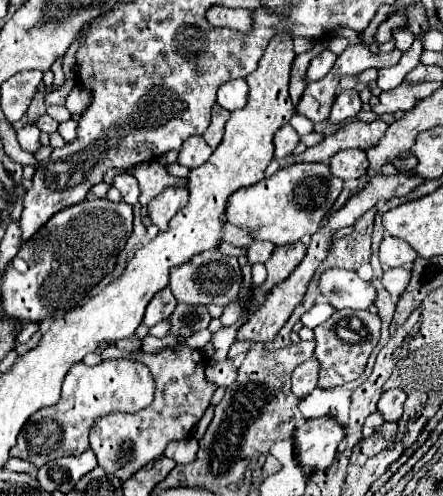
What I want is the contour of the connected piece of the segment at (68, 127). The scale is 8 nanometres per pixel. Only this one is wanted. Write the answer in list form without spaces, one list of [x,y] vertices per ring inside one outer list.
[[[70,119],[66,123],[60,123],[60,127],[58,127],[58,133],[64,137],[66,143],[70,143],[70,141],[76,139],[76,131],[78,131],[78,123],[74,119]]]

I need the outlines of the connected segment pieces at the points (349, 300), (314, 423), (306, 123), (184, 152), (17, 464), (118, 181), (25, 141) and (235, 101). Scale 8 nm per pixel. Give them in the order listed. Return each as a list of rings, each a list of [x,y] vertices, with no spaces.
[[[330,269],[330,271],[322,273],[320,291],[334,309],[368,309],[376,301],[376,289],[370,283],[362,281],[358,277],[358,273],[344,271],[344,269]]]
[[[334,417],[308,419],[294,433],[294,439],[300,449],[298,451],[300,465],[310,467],[314,471],[318,469],[324,471],[332,463],[338,445],[344,437],[346,437],[344,425]]]
[[[294,114],[290,119],[289,124],[296,130],[296,132],[300,135],[306,135],[314,130],[314,124],[308,120],[306,117]]]
[[[190,137],[190,139],[186,139],[186,143],[182,145],[182,149],[178,153],[178,163],[188,169],[194,169],[194,167],[206,163],[210,155],[212,155],[212,149],[206,145],[206,141],[202,137]]]
[[[8,459],[8,463],[6,463],[6,469],[10,469],[10,471],[20,471],[20,473],[30,473],[30,471],[34,471],[36,467],[34,467],[34,463],[30,463],[30,461],[22,461],[22,459]]]
[[[122,173],[122,175],[116,175],[114,183],[112,183],[120,195],[122,195],[122,201],[126,201],[128,205],[136,205],[138,203],[138,195],[140,195],[140,189],[138,189],[138,181],[128,175],[128,173]]]
[[[26,125],[24,129],[18,131],[18,143],[24,151],[36,153],[40,149],[40,131],[34,125]]]
[[[234,79],[234,81],[226,81],[220,89],[218,89],[218,97],[216,103],[228,111],[236,111],[246,107],[248,101],[248,83],[244,79]]]

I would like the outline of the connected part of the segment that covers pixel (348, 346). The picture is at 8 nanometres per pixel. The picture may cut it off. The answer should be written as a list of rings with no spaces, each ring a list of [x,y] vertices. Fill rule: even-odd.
[[[336,311],[332,319],[322,323],[316,333],[316,359],[320,361],[320,377],[318,377],[318,387],[320,389],[334,389],[344,383],[350,383],[358,379],[364,369],[366,361],[380,341],[380,325],[382,321],[378,319],[376,313],[370,311]]]

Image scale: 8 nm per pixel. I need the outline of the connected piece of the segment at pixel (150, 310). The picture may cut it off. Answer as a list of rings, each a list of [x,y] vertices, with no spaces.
[[[162,289],[158,291],[158,295],[154,295],[154,299],[148,303],[146,307],[146,315],[144,315],[144,325],[154,327],[156,323],[160,323],[162,319],[168,319],[176,309],[176,299],[170,293],[170,289]]]

